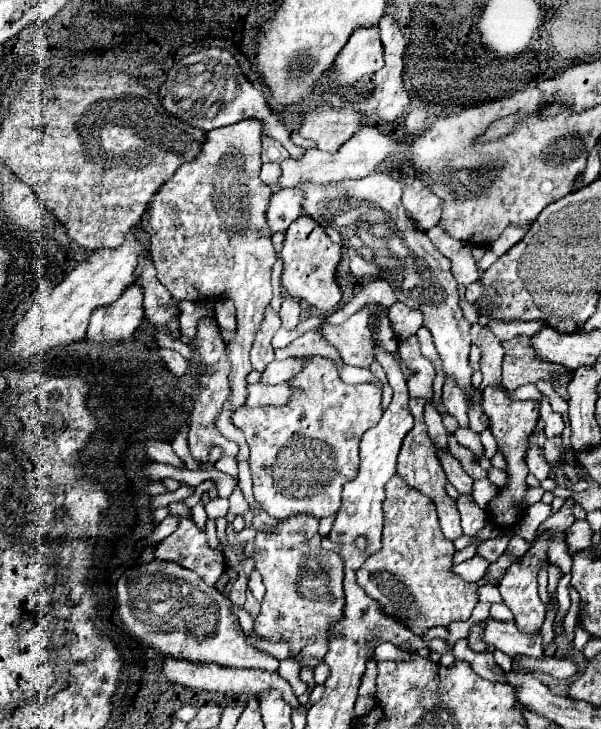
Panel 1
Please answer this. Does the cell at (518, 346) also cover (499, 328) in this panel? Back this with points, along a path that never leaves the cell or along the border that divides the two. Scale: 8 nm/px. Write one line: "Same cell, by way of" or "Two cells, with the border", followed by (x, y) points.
Two cells, with the border (501, 343), (508, 341), (508, 339), (513, 339), (514, 337), (518, 336), (527, 336), (529, 338)

